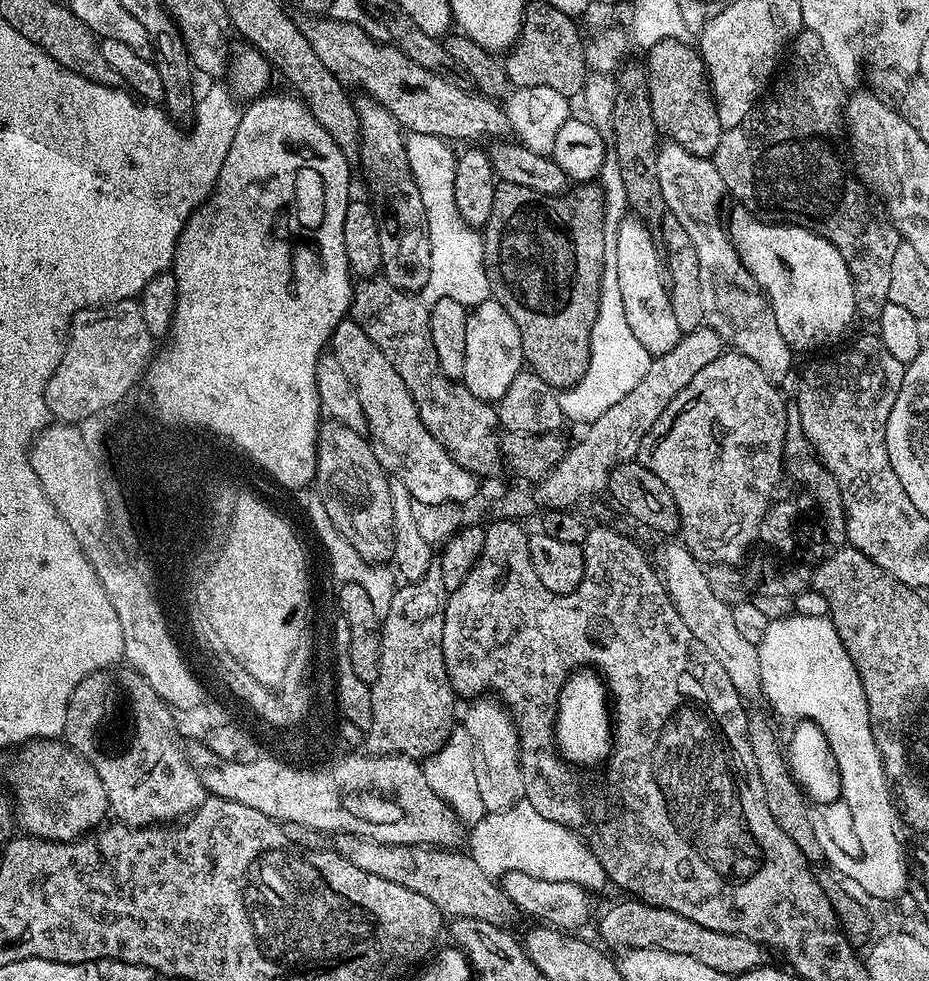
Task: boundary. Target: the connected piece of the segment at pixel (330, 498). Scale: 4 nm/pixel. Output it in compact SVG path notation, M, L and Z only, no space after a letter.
M331 418L321 423L316 439L314 488L320 491L318 499L330 514L330 522L369 564L384 564L392 559L394 506L390 506L389 479L365 433L350 430L350 426Z

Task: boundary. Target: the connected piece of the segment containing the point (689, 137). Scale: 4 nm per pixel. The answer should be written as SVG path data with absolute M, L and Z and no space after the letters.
M683 39L663 40L647 49L648 89L654 122L669 141L681 144L690 154L712 157L725 129L718 122L716 99L708 83L708 67L699 51Z

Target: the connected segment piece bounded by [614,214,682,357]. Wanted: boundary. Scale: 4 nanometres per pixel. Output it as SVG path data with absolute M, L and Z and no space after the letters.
M639 216L628 217L616 228L616 261L618 262L618 290L622 293L622 306L626 310L626 322L649 356L658 357L678 345L682 335L674 310L670 310L670 298L662 275L662 257L653 229Z

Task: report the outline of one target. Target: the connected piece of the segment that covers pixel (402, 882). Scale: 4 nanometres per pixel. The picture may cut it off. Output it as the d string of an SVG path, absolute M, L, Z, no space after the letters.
M349 834L337 835L335 840L340 855L354 862L358 870L378 874L378 878L398 882L398 886L406 886L406 890L414 890L414 894L425 895L445 917L470 918L501 926L512 926L518 917L518 909L504 893L503 887L489 877L465 851L433 848L426 844L379 844Z

